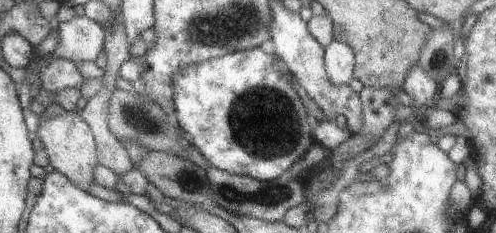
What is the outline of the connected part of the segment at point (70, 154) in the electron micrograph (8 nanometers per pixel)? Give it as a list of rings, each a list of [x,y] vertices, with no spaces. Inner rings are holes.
[[[69,109],[61,115],[38,121],[35,137],[48,157],[49,170],[62,173],[74,186],[87,190],[95,184],[92,178],[96,160],[96,145],[87,124],[78,116],[77,110]]]

